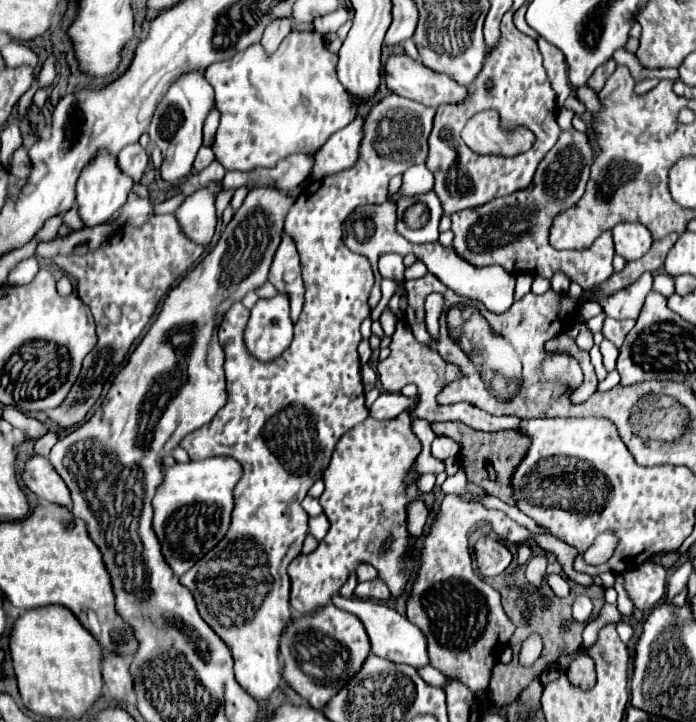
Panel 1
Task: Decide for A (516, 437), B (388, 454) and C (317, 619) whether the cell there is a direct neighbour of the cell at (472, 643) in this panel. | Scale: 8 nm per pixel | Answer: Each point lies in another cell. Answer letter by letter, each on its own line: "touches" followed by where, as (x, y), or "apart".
A: touches (479, 486)
B: touches (419, 557)
C: apart

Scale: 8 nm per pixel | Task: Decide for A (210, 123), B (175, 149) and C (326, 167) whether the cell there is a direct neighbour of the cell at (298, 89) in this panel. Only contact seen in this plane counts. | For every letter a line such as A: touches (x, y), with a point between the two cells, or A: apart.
A: touches (218, 124)
B: touches (210, 85)
C: touches (335, 133)

